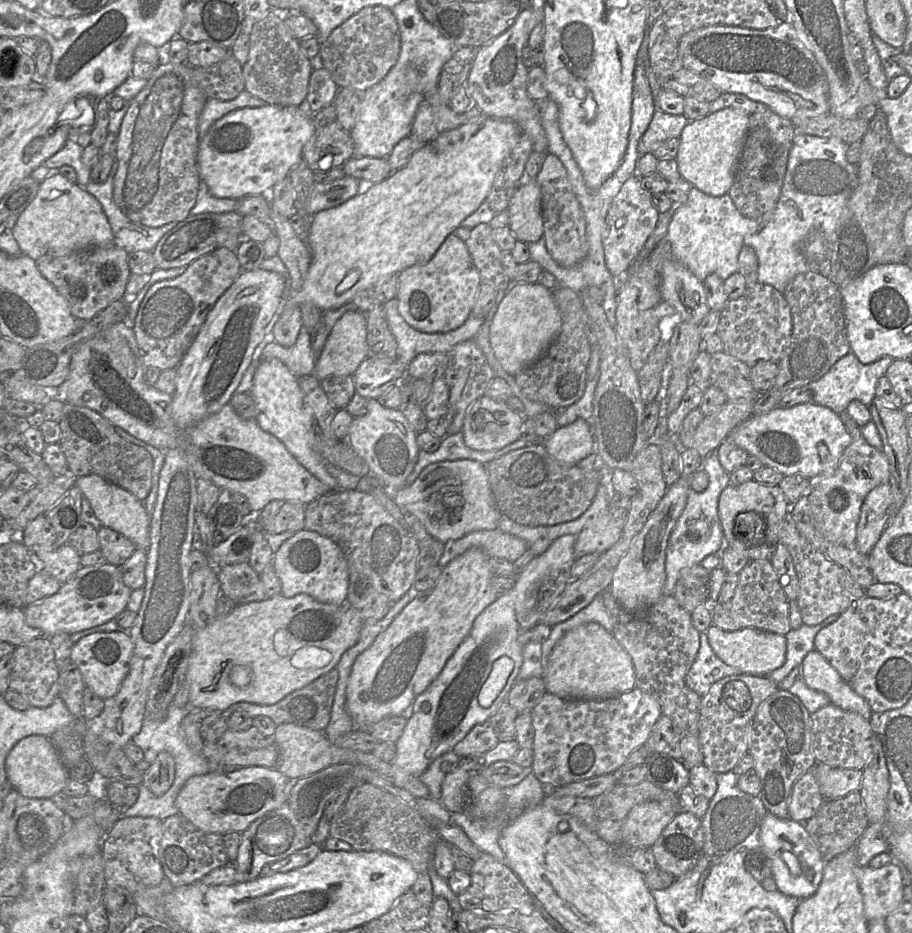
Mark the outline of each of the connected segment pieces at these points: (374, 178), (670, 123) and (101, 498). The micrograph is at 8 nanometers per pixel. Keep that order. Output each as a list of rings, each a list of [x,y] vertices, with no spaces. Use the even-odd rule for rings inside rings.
[[[352,157],[342,166],[346,176],[363,182],[378,183],[392,174],[387,158]]]
[[[656,109],[647,131],[638,144],[638,158],[646,153],[653,153],[666,140],[680,137],[688,123],[685,115],[671,115]]]
[[[88,475],[77,478],[75,485],[82,495],[87,498],[92,510],[102,526],[110,528],[127,537],[137,549],[148,551],[150,547],[150,520],[143,501],[137,499],[130,492],[108,482],[98,475]]]

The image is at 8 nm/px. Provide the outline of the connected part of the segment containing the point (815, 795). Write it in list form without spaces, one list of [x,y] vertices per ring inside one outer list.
[[[811,770],[794,783],[789,800],[789,818],[804,823],[816,814],[824,798]]]

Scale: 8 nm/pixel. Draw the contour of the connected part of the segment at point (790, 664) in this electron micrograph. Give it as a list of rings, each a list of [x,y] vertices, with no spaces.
[[[834,614],[822,623],[814,626],[802,625],[799,629],[791,629],[786,635],[787,652],[784,664],[773,670],[767,677],[777,685],[797,666],[801,666],[805,656],[815,650],[815,638],[825,627],[833,624],[841,614]]]

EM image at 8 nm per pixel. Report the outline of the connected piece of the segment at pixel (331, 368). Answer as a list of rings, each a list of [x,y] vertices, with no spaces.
[[[359,309],[348,311],[328,334],[311,375],[319,381],[329,376],[353,376],[368,357],[365,314]]]

